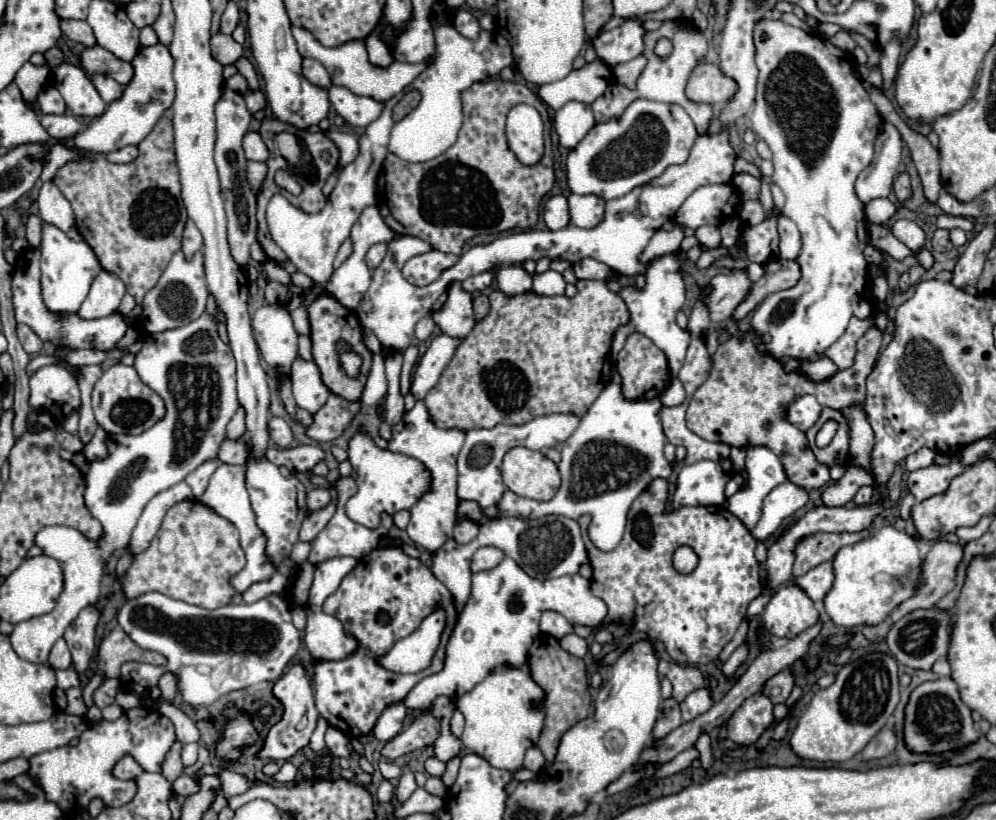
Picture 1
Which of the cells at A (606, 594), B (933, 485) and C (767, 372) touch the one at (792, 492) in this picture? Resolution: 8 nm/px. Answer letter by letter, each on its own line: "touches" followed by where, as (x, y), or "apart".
A: touches (753, 535)
B: apart
C: touches (799, 486)

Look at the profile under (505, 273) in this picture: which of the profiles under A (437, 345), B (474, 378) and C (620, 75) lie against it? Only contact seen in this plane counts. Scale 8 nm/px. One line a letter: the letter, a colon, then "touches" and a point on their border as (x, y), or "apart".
A: apart
B: touches (512, 296)
C: apart

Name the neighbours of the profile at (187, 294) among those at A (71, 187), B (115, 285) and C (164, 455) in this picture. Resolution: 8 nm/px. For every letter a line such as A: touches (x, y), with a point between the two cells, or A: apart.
A: touches (154, 284)
B: apart
C: touches (184, 324)

